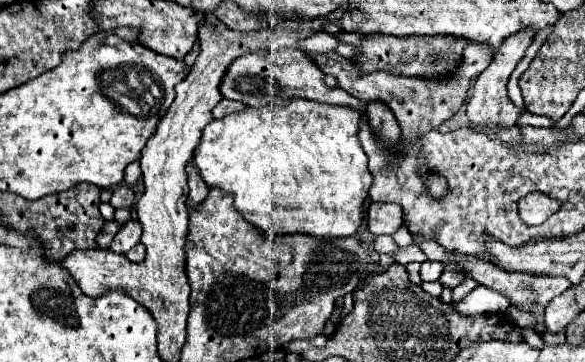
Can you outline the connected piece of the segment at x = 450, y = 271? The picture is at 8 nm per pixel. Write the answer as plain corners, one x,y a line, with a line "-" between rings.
446,261
444,263
444,271
440,275
440,283
444,287
450,287
452,289
452,285
460,285
466,277
468,277
468,273
466,271
460,271
458,265
456,265
456,261

